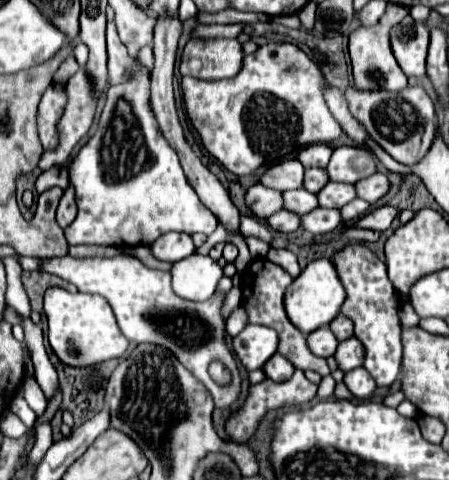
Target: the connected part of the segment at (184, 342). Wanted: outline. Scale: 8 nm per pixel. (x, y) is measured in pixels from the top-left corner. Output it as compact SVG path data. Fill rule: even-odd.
M68 255L40 259L40 269L74 283L80 293L96 293L106 297L112 305L118 327L124 337L136 345L150 343L170 351L212 393L216 409L228 409L238 399L242 389L242 377L238 371L238 359L226 345L226 317L222 315L222 307L226 301L224 291L216 291L206 301L188 301L174 293L170 271L150 269L140 259L128 255L86 259L76 259ZM214 359L230 367L234 387L218 387L210 379L208 365Z

